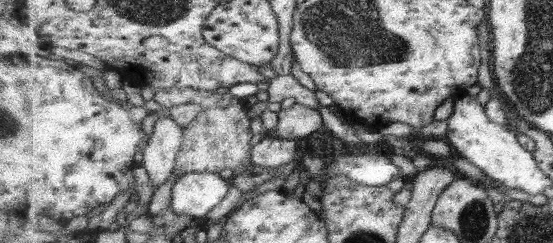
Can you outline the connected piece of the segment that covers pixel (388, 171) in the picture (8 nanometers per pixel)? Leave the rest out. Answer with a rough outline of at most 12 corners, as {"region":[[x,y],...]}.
{"region":[[384,152],[338,155],[324,170],[365,186],[402,177]]}

